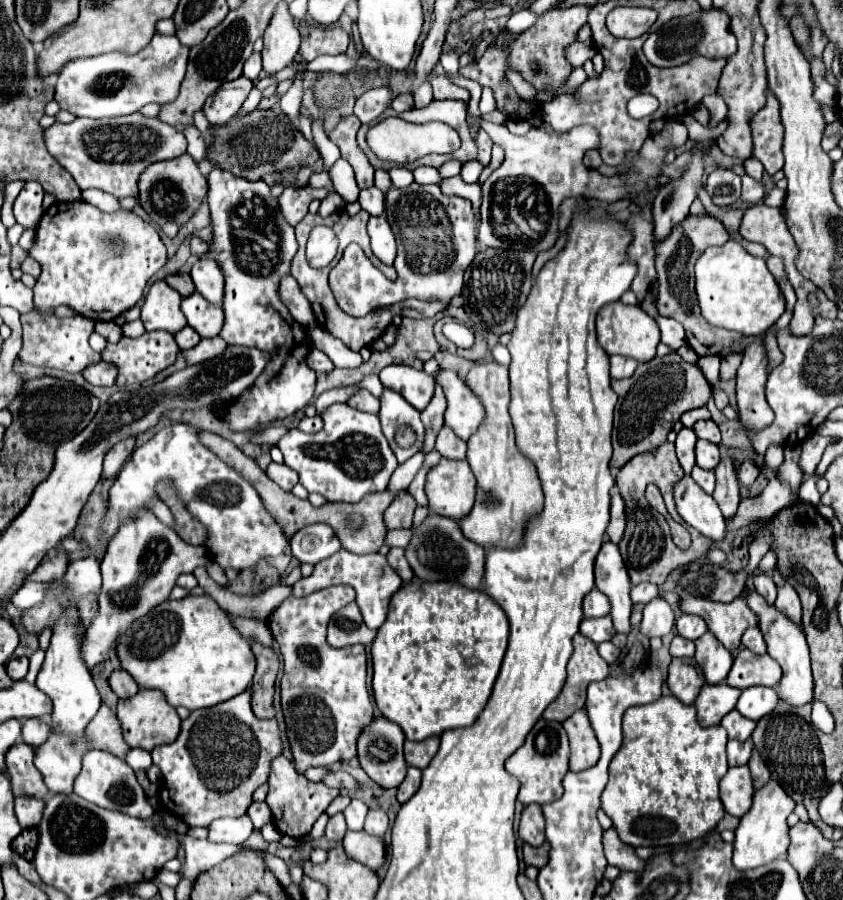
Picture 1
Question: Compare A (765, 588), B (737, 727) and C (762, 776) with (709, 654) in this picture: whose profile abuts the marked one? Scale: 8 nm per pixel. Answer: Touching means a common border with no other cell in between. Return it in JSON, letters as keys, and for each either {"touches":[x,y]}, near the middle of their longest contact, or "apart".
{"A":"apart","B":"apart","C":"apart"}

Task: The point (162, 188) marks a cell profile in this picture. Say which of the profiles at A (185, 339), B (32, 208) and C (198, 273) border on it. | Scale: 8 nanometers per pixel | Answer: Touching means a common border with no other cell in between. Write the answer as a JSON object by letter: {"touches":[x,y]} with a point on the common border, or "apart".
{"A":"apart","B":"apart","C":"apart"}

